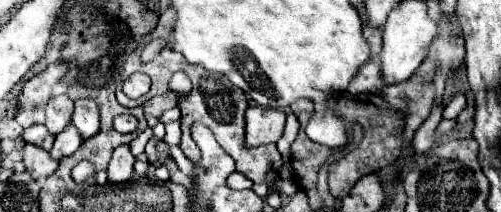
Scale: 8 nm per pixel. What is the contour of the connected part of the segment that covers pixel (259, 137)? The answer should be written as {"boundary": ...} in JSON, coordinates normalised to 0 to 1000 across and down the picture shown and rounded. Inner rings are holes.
{"boundary":[[[495,500],[491,519],[491,689],[523,689],[555,670],[567,623],[571,538],[523,500]]]}

